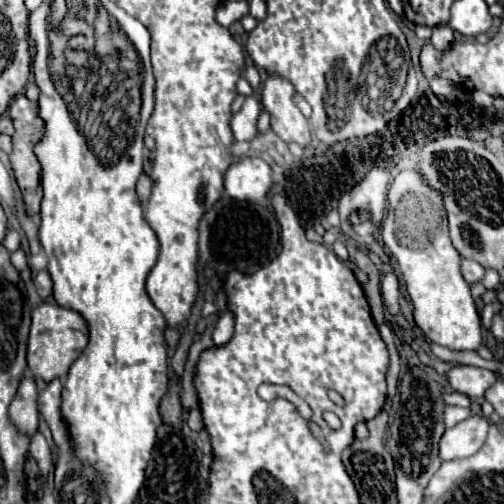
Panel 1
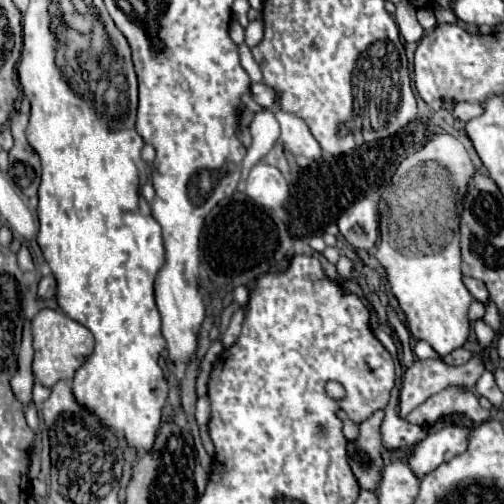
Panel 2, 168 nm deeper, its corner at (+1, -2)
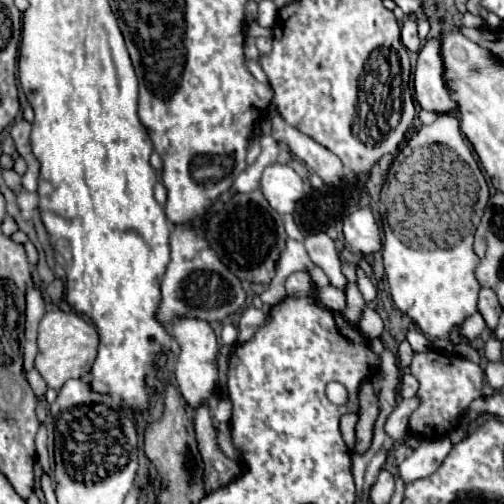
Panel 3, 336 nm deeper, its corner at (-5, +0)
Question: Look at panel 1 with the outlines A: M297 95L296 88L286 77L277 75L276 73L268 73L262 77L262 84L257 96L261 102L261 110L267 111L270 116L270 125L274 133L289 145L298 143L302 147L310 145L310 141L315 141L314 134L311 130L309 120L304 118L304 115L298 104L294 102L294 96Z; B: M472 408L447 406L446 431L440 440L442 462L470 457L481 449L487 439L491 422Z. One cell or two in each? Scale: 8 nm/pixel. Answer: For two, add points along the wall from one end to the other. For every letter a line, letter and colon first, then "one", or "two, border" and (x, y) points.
A: one
B: two, border (474, 412), (460, 422), (446, 428)

